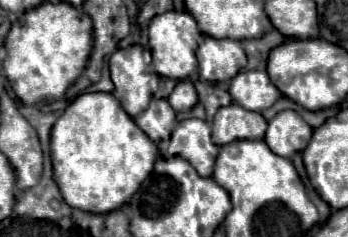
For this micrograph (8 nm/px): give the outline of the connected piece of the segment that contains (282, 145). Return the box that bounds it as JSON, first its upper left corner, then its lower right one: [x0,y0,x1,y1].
[265,111,313,157]

